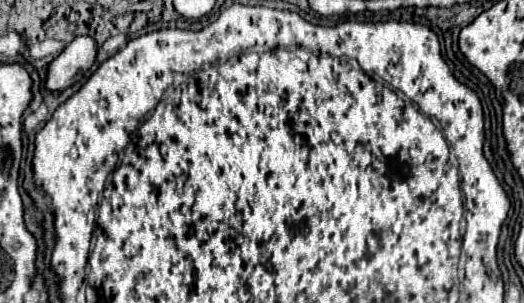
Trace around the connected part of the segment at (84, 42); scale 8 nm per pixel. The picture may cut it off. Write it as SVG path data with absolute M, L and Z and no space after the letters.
M92 36L74 38L64 52L50 62L50 72L46 80L46 88L56 92L78 82L96 62L98 42Z

